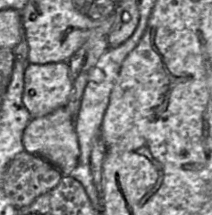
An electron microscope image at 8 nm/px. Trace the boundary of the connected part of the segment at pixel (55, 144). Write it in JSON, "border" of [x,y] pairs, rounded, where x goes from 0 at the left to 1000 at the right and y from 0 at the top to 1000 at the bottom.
{"border":[[[311,498],[151,549],[113,600],[104,660],[113,702],[208,735],[297,819],[330,814],[368,758],[377,707],[349,558]]]}

